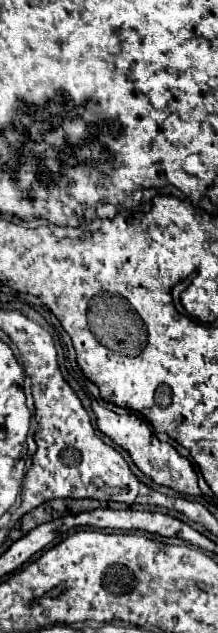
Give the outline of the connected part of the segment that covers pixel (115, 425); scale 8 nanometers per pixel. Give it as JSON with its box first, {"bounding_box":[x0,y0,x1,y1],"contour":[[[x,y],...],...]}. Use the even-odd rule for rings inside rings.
{"bounding_box":[92,400,200,496],"contour":[[[96,400],[92,402],[92,410],[96,414],[96,424],[100,428],[100,432],[104,432],[108,438],[112,438],[118,446],[122,446],[124,450],[128,450],[128,454],[132,456],[134,464],[146,474],[150,476],[154,482],[164,484],[176,492],[188,494],[188,496],[198,496],[200,488],[198,488],[198,474],[194,472],[194,466],[190,464],[188,458],[184,458],[182,454],[178,454],[178,450],[166,442],[160,442],[156,438],[156,434],[152,434],[152,430],[148,428],[148,424],[138,418],[132,412],[124,412],[124,414],[116,414],[108,408],[102,408]]]}

